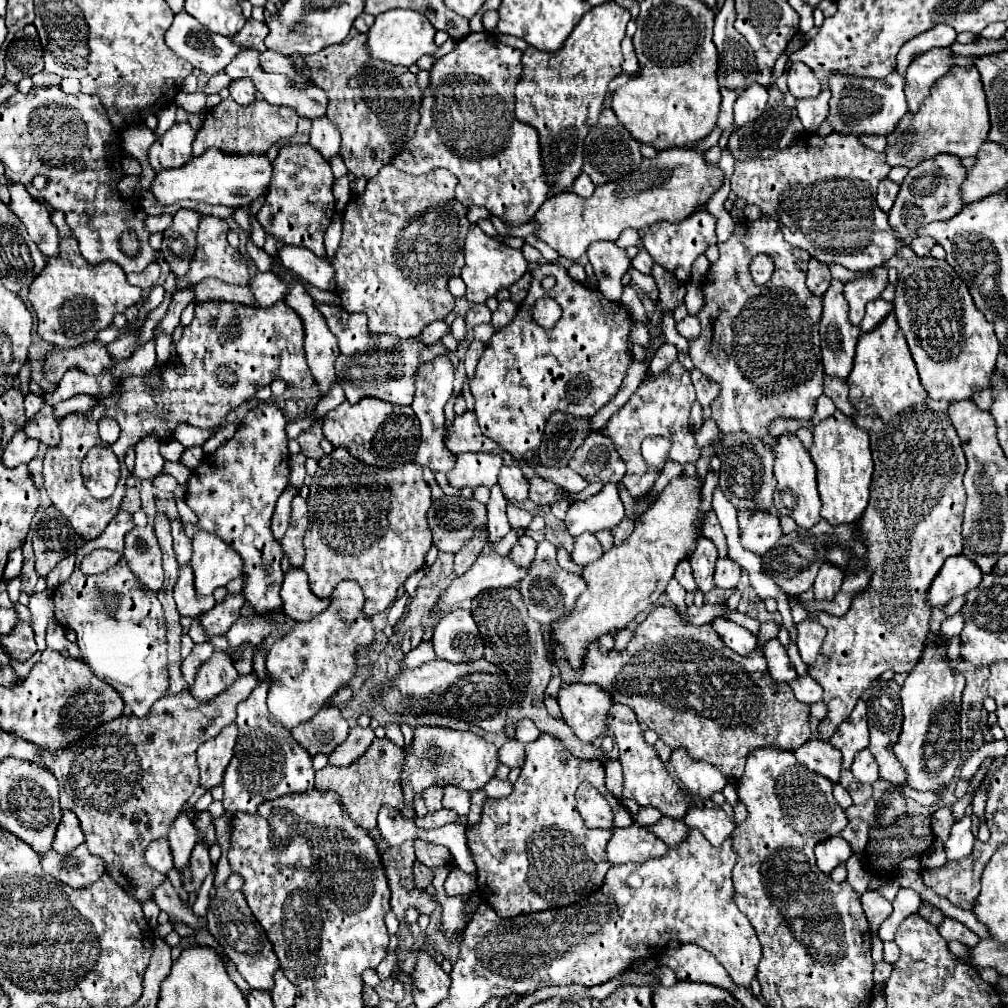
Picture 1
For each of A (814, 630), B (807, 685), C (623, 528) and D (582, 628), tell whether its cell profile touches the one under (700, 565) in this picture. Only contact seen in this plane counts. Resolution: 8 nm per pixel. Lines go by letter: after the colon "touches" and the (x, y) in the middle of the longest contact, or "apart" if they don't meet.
A: apart
B: apart
C: apart
D: touches (695, 547)

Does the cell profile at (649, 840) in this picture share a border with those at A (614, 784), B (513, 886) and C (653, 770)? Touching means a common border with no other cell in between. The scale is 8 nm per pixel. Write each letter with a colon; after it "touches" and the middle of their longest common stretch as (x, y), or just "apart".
A: apart
B: touches (610, 839)
C: apart

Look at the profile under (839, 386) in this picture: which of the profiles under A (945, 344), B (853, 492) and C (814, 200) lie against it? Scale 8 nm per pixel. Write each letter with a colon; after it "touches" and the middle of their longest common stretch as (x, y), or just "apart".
A: apart
B: touches (844, 412)
C: apart

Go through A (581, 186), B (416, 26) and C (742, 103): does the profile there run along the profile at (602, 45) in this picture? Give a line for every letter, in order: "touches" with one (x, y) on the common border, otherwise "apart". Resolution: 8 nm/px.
A: touches (574, 180)
B: apart
C: apart

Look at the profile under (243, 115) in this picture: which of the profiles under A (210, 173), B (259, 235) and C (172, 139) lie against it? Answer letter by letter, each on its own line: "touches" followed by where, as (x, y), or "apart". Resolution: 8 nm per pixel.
A: touches (229, 152)
B: apart
C: touches (192, 143)

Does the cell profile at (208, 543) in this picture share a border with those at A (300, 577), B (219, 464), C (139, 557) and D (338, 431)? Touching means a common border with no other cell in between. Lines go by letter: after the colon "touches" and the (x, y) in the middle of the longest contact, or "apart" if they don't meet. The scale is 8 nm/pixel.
A: apart
B: touches (226, 544)
C: apart
D: apart

